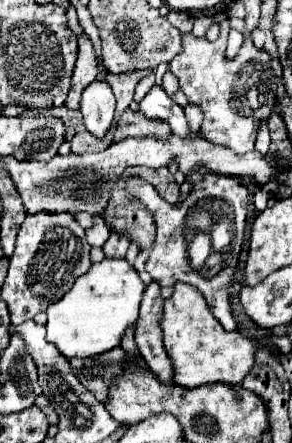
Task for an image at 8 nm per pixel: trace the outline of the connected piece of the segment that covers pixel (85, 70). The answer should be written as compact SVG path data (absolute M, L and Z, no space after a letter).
M78 37L78 41L80 41L78 61L76 61L76 69L74 69L74 75L72 75L72 87L70 87L68 99L64 103L64 107L68 107L68 109L80 109L82 89L86 89L86 85L90 85L90 81L96 81L94 47L92 47L88 37Z

